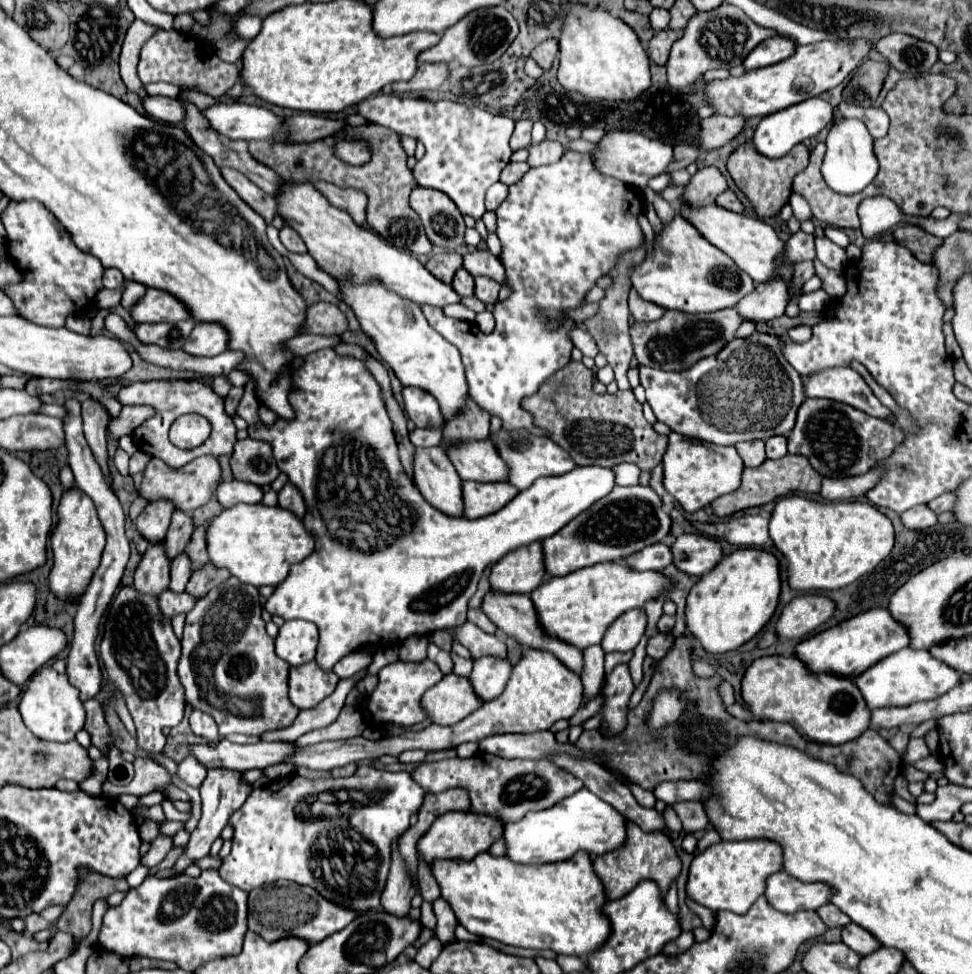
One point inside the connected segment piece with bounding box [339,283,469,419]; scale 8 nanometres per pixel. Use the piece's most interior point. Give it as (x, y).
(420, 357)

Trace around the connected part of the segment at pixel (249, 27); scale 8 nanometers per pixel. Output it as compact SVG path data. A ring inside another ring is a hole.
M243 17L243 21L237 21L235 25L235 33L239 39L247 39L251 41L261 29L261 19L259 17Z

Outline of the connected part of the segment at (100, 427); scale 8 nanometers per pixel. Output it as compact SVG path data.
M85 401L81 407L81 417L83 417L83 431L85 431L85 439L97 459L97 463L101 465L101 471L105 473L105 479L111 485L111 473L107 467L107 423L109 423L109 415L103 407L99 407L93 401Z

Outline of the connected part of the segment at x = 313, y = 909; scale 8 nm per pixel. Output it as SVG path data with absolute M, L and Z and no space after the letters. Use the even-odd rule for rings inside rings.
M275 881L253 889L249 893L247 905L249 929L269 943L275 943L285 937L299 937L307 943L317 943L345 929L357 915L361 915L353 913L353 909L341 909L341 905L333 905L333 901L325 901L325 897L321 897L315 889L297 885L293 881Z

